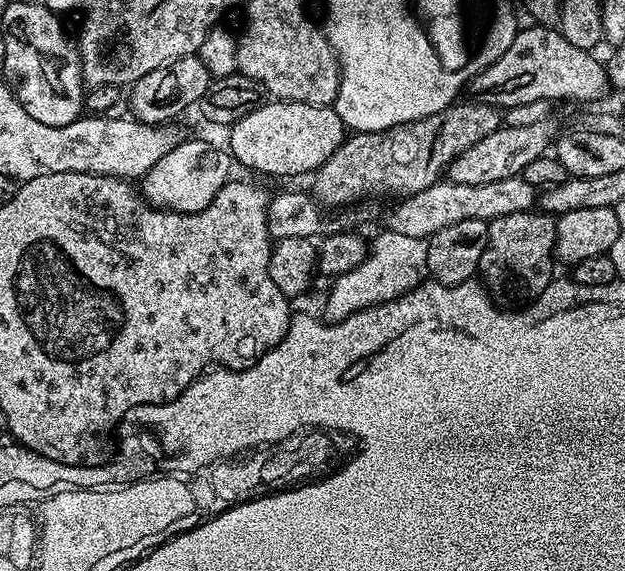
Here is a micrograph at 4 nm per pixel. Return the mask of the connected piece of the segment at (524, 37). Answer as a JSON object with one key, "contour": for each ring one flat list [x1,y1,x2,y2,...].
{"contour":[[530,26,524,31,523,28,516,30,511,44,500,53,497,61,481,74,472,75,469,84,472,100,506,109,546,99,576,99,579,103,591,103,609,91,607,68,594,59,596,56,592,52,569,45,555,27]]}

